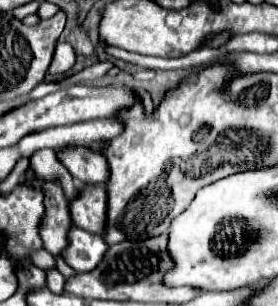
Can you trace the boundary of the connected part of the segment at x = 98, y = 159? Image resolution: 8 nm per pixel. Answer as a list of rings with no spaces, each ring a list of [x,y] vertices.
[[[70,147],[58,151],[60,163],[76,177],[82,185],[104,185],[110,179],[110,167],[104,155],[84,147]]]

